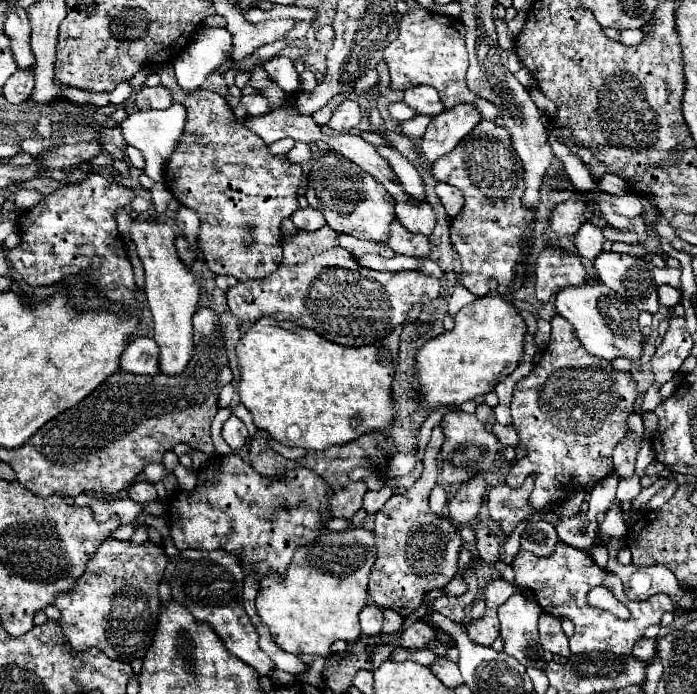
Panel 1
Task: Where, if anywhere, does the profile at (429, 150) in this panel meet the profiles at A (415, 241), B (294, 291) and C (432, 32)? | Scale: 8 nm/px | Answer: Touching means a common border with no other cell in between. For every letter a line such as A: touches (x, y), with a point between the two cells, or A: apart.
A: apart
B: apart
C: touches (468, 104)

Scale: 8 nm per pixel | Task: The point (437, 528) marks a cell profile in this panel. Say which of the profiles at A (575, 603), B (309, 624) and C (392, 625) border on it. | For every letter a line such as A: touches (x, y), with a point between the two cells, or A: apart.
A: apart
B: touches (373, 563)
C: touches (395, 611)

